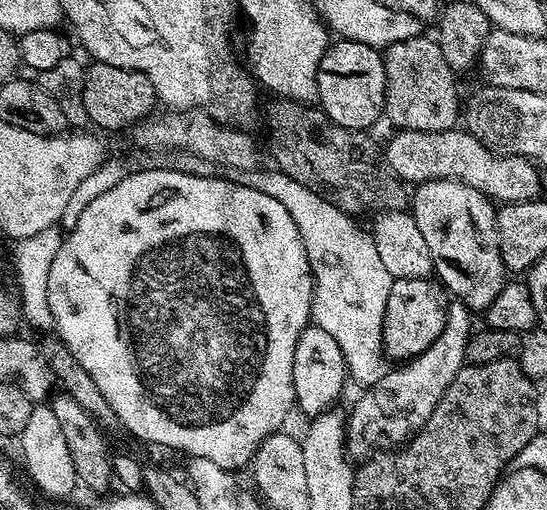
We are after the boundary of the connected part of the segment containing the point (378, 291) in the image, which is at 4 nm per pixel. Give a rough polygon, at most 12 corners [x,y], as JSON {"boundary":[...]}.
{"boundary":[[278,169],[231,171],[301,233],[325,329],[356,388],[389,370],[375,236]]}

